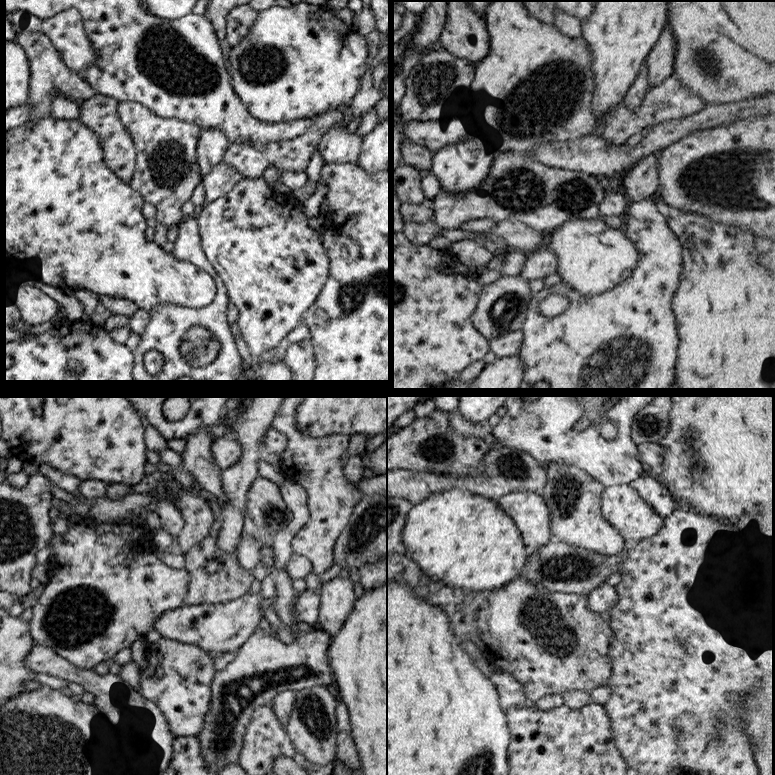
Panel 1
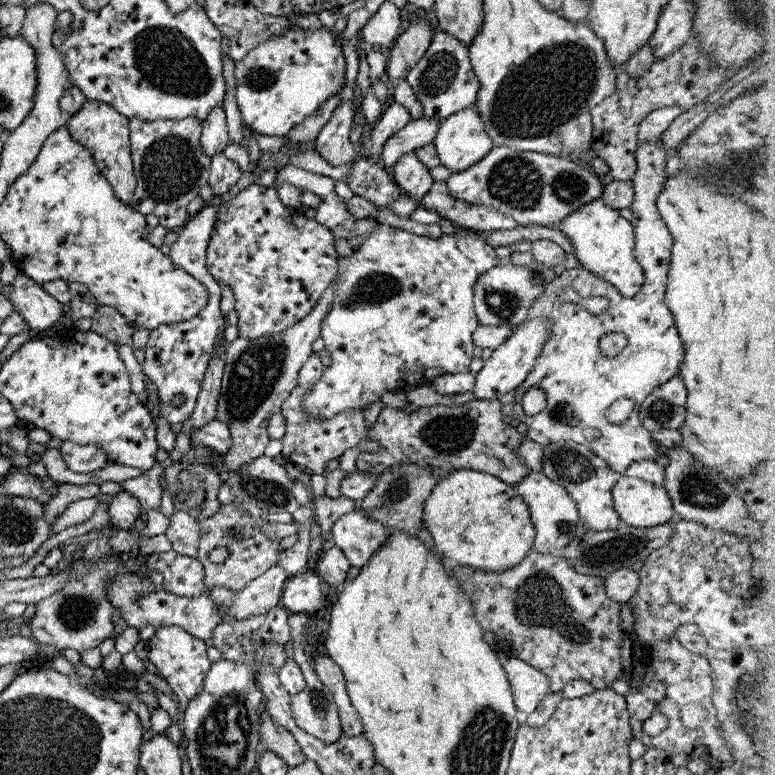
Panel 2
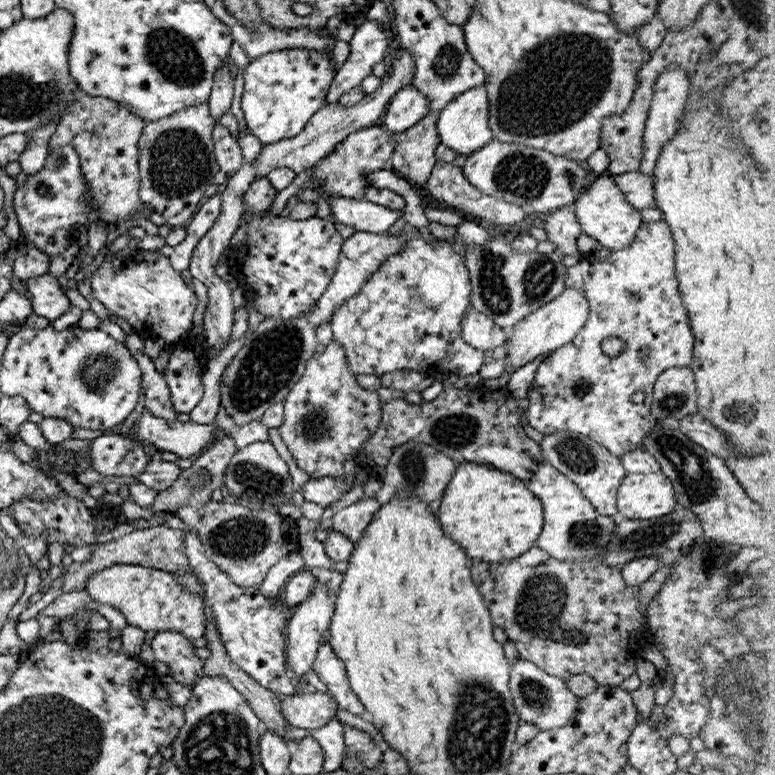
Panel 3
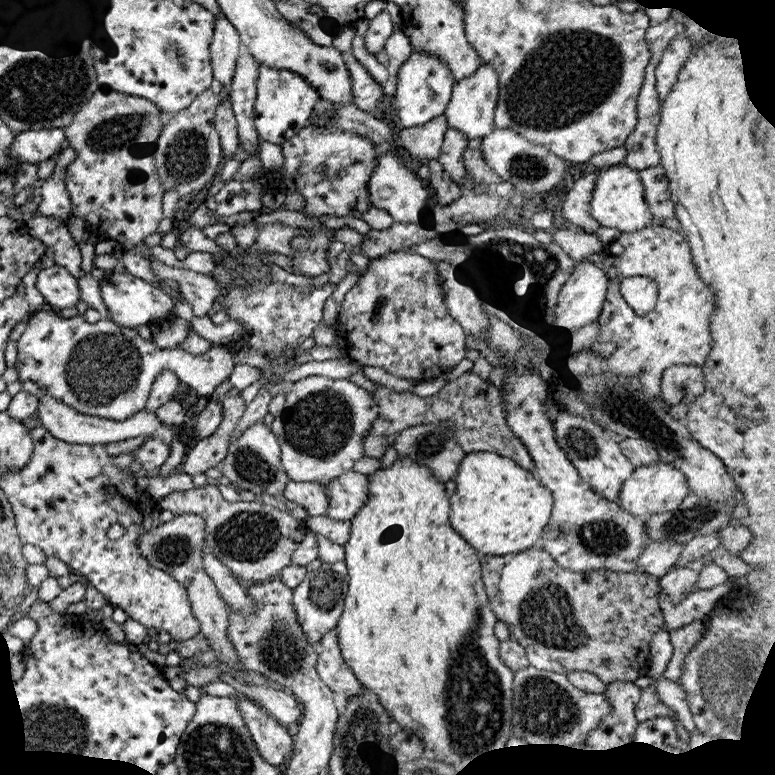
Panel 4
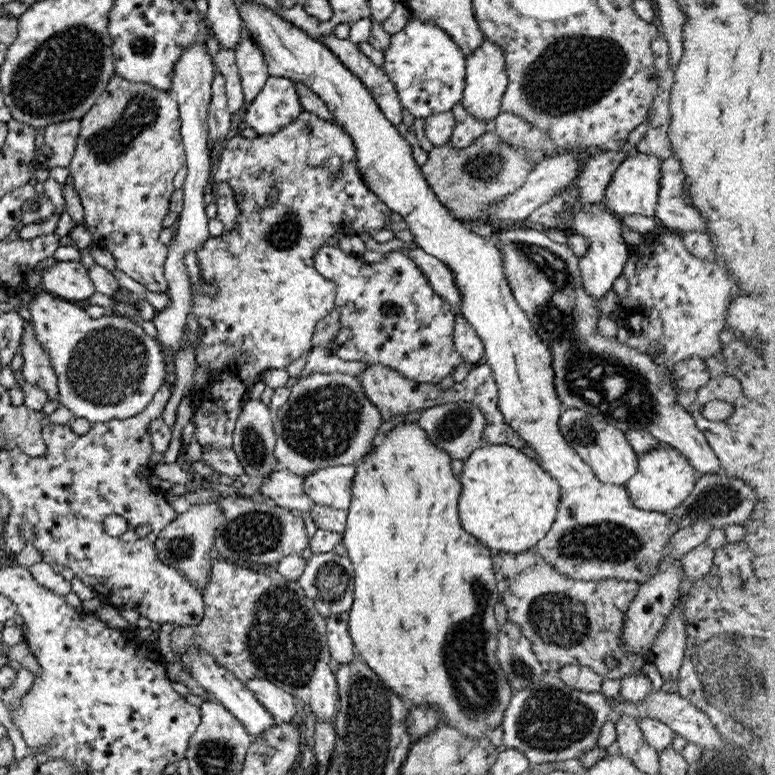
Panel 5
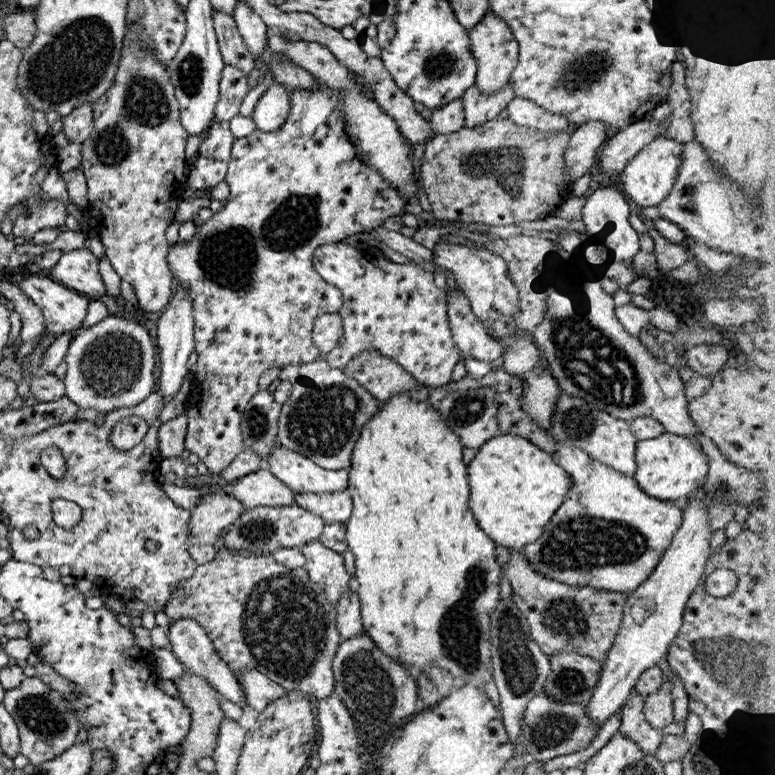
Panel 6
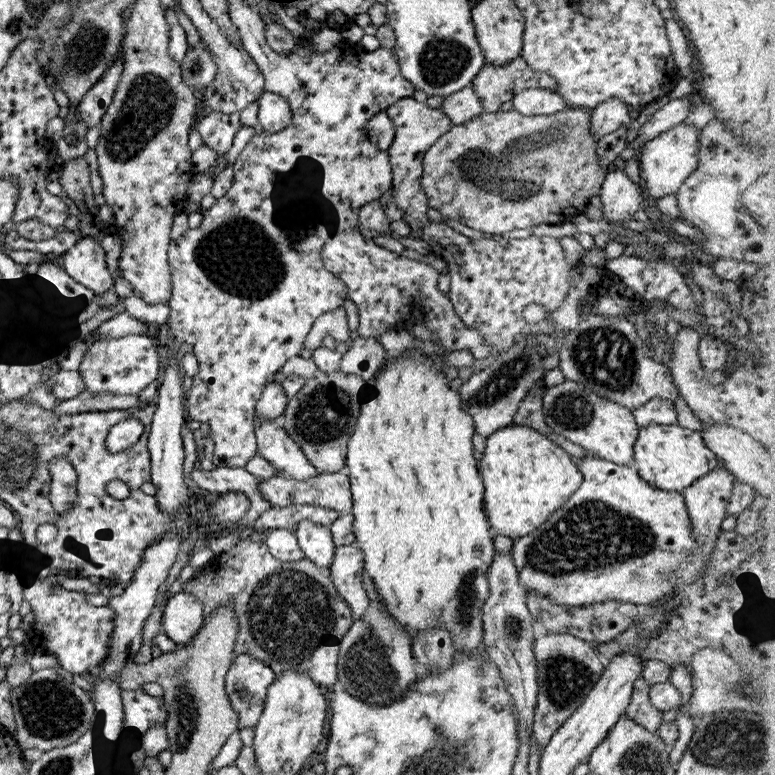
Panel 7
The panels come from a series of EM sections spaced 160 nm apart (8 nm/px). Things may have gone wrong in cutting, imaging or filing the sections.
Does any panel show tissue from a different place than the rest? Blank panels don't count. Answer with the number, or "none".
none

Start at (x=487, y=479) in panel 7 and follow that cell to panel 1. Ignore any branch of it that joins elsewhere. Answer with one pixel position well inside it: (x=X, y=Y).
(x=461, y=539)

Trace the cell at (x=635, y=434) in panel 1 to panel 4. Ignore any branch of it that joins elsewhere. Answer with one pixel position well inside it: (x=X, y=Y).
(x=680, y=384)

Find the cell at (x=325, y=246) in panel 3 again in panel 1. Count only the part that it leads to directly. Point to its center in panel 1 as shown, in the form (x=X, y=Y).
(x=272, y=266)

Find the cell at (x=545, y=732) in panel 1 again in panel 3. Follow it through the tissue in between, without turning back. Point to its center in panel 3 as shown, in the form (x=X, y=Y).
(x=593, y=743)

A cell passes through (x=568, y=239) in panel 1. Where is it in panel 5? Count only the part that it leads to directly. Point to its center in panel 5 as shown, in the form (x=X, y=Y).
(x=633, y=189)

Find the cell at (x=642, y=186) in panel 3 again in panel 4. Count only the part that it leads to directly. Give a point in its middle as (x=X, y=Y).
(x=656, y=186)

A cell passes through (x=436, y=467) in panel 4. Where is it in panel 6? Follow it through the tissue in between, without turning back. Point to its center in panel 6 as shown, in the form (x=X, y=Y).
(x=471, y=414)

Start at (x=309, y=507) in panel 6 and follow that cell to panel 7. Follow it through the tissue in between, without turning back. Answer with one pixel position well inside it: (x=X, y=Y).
(x=331, y=490)

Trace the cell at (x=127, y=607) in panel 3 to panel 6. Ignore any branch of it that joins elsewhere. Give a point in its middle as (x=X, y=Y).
(x=122, y=507)

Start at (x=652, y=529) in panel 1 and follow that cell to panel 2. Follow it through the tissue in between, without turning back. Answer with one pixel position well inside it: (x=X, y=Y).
(x=641, y=505)

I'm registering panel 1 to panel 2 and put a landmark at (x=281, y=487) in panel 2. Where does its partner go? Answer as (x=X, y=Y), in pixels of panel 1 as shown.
(x=279, y=497)

